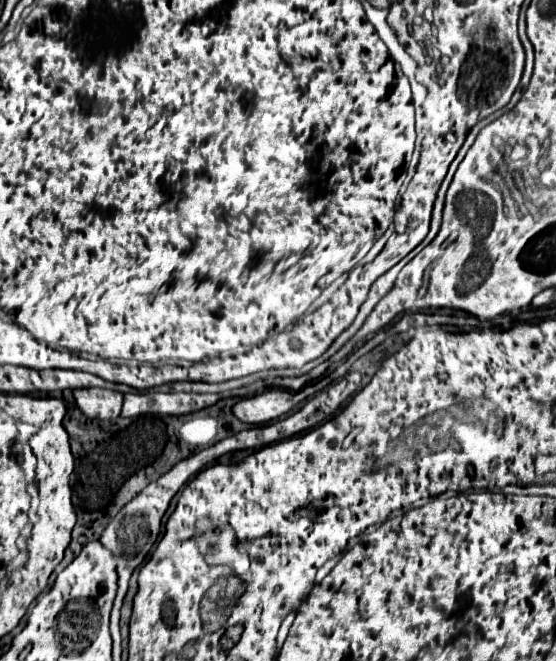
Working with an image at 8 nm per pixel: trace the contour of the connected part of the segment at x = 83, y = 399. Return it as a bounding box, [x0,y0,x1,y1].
[76,389,124,421]

